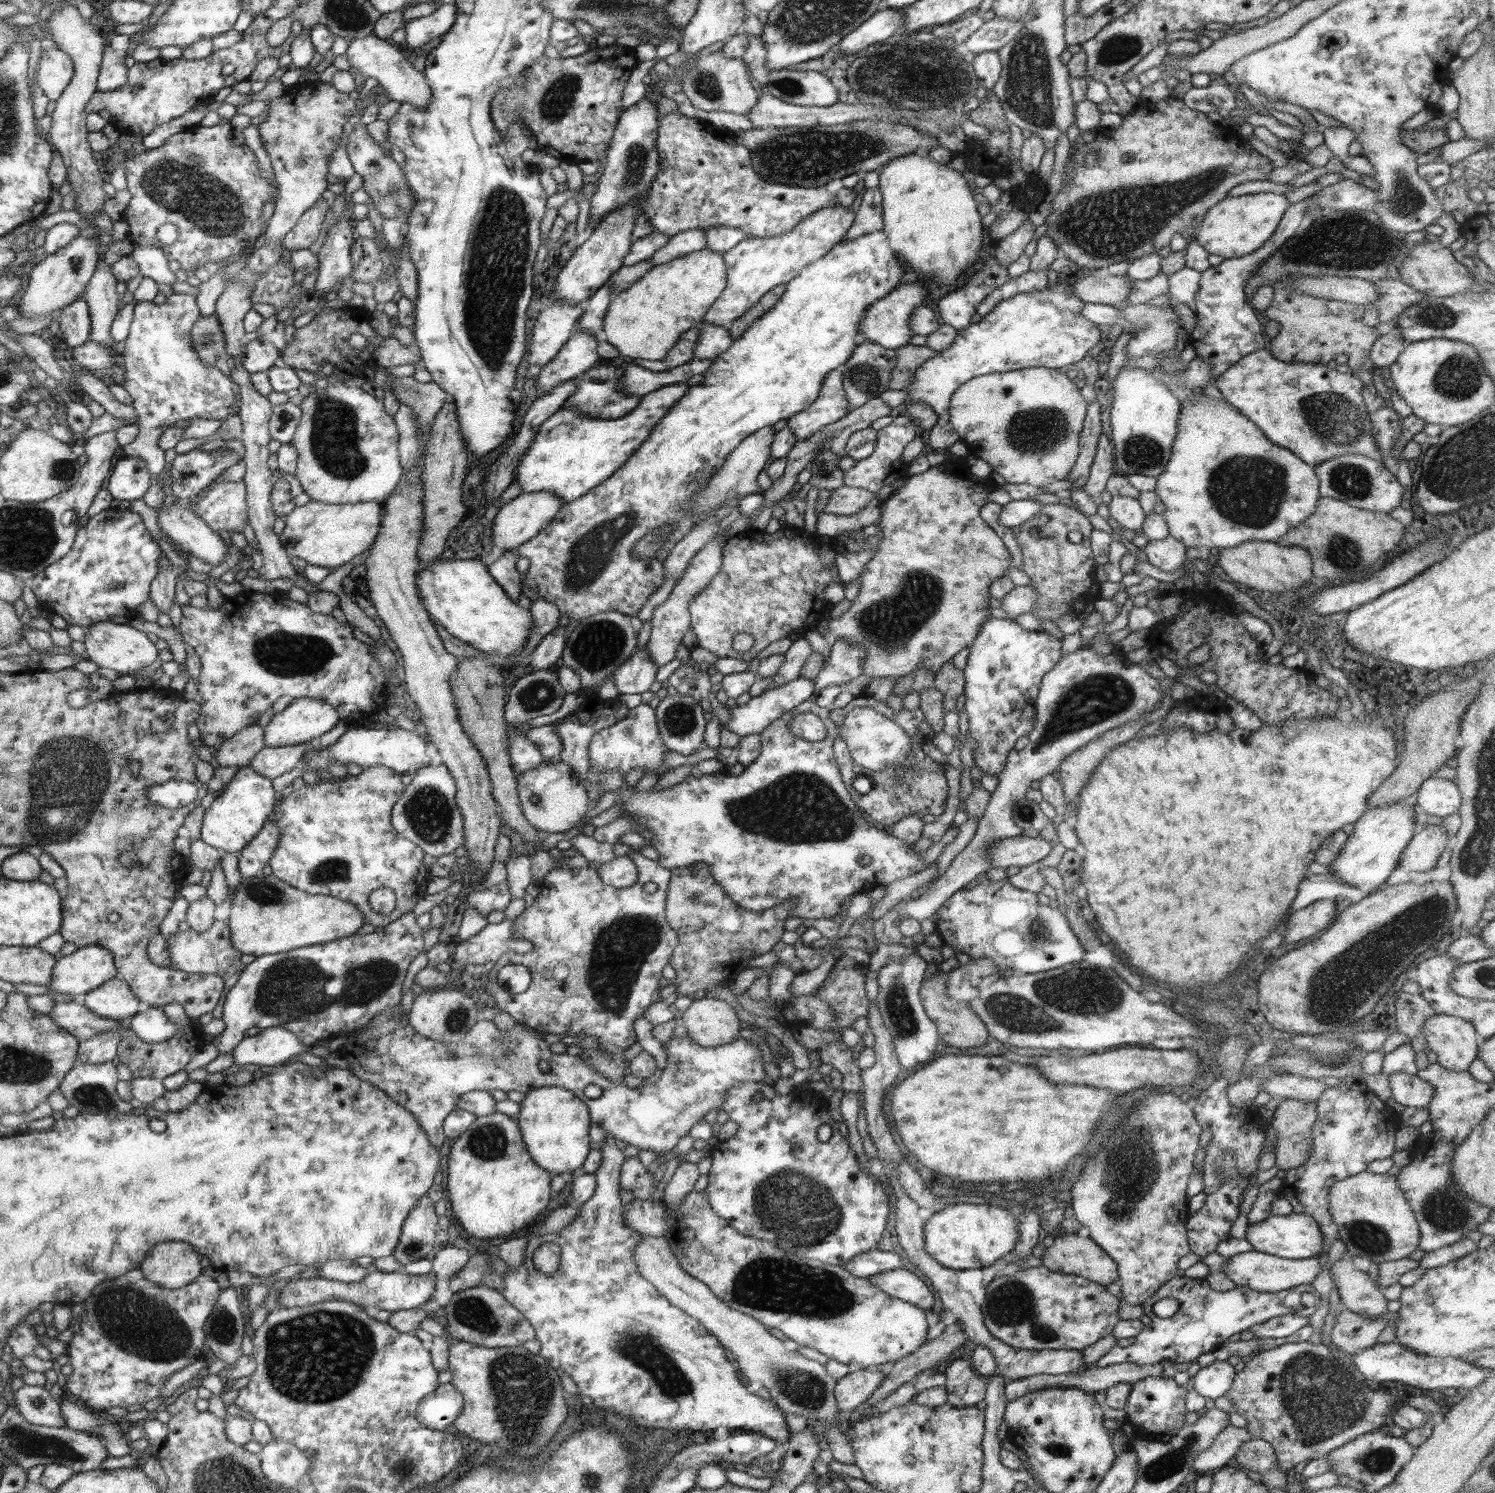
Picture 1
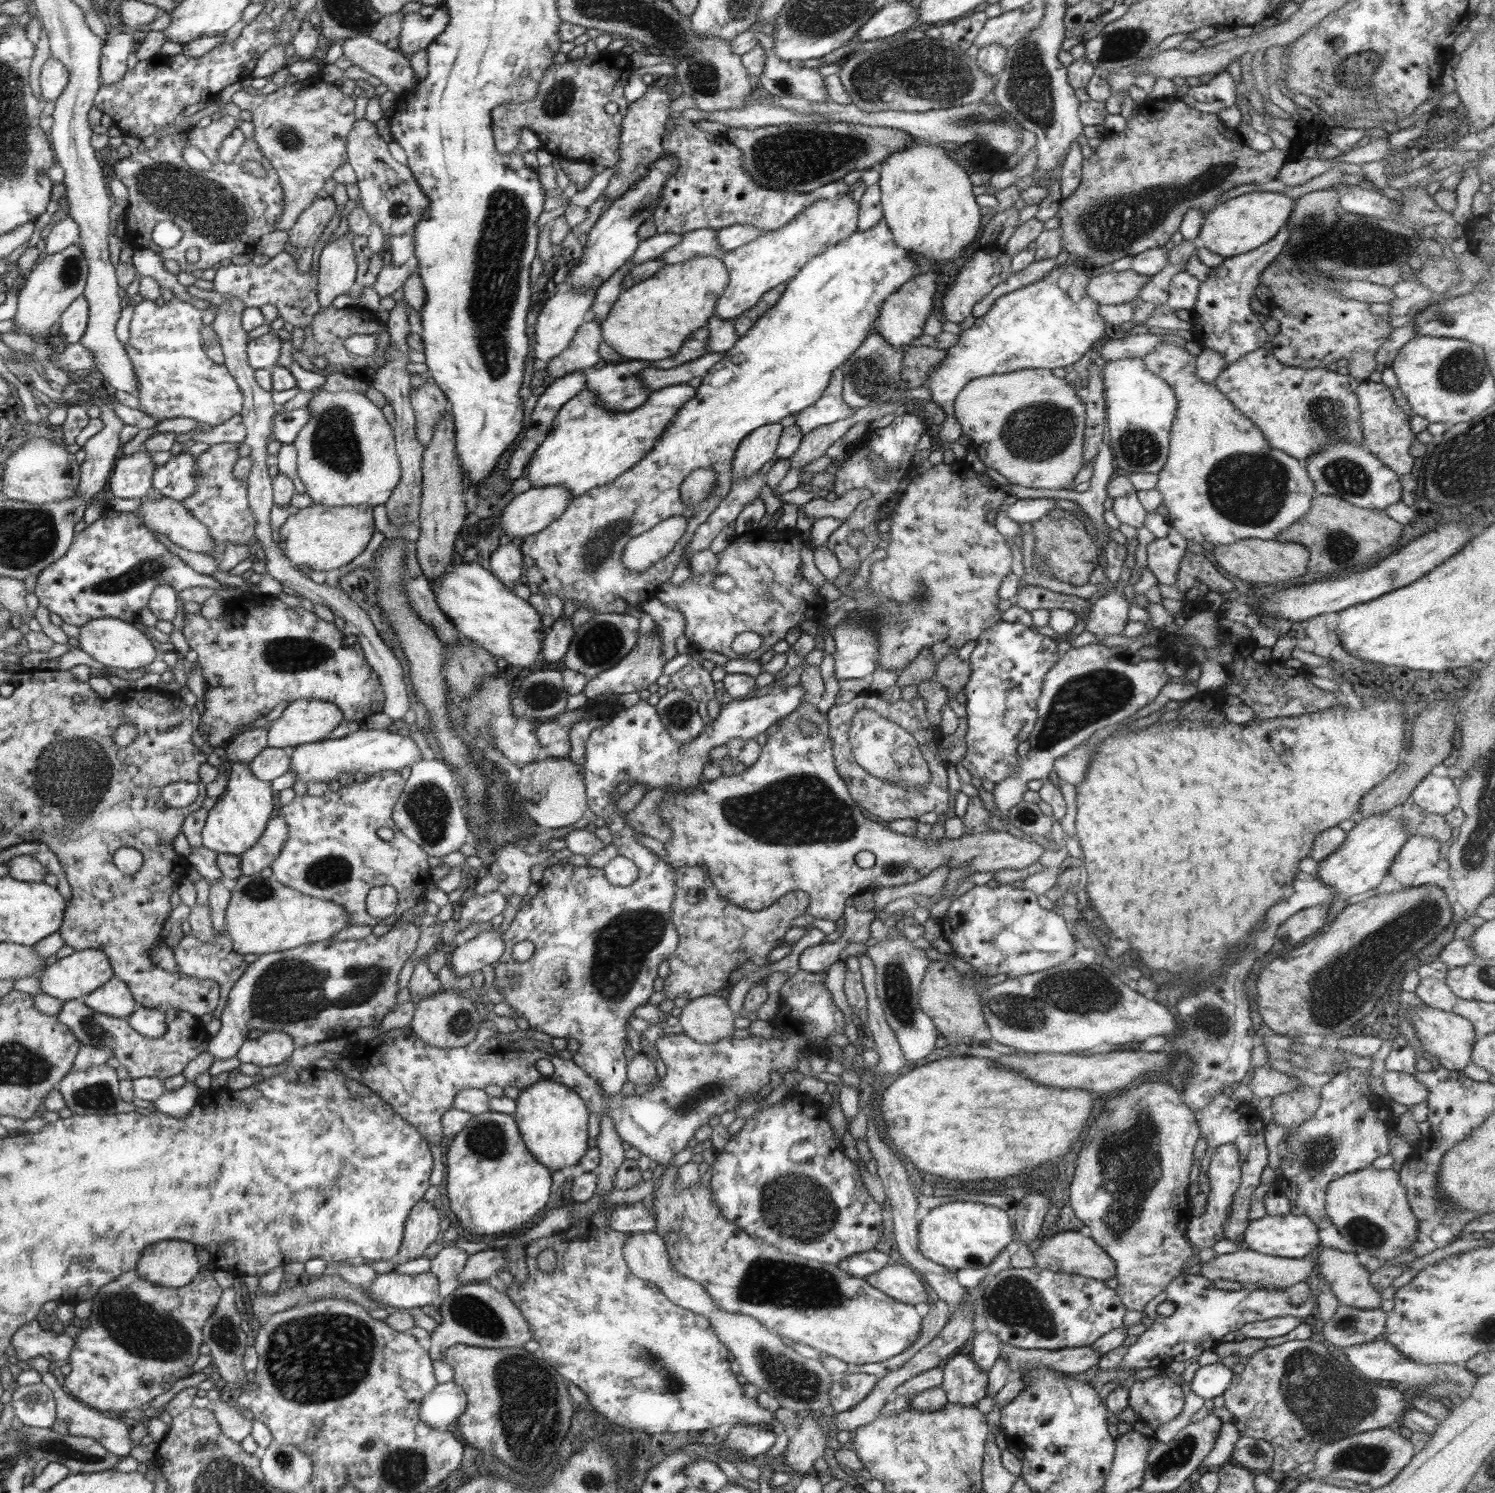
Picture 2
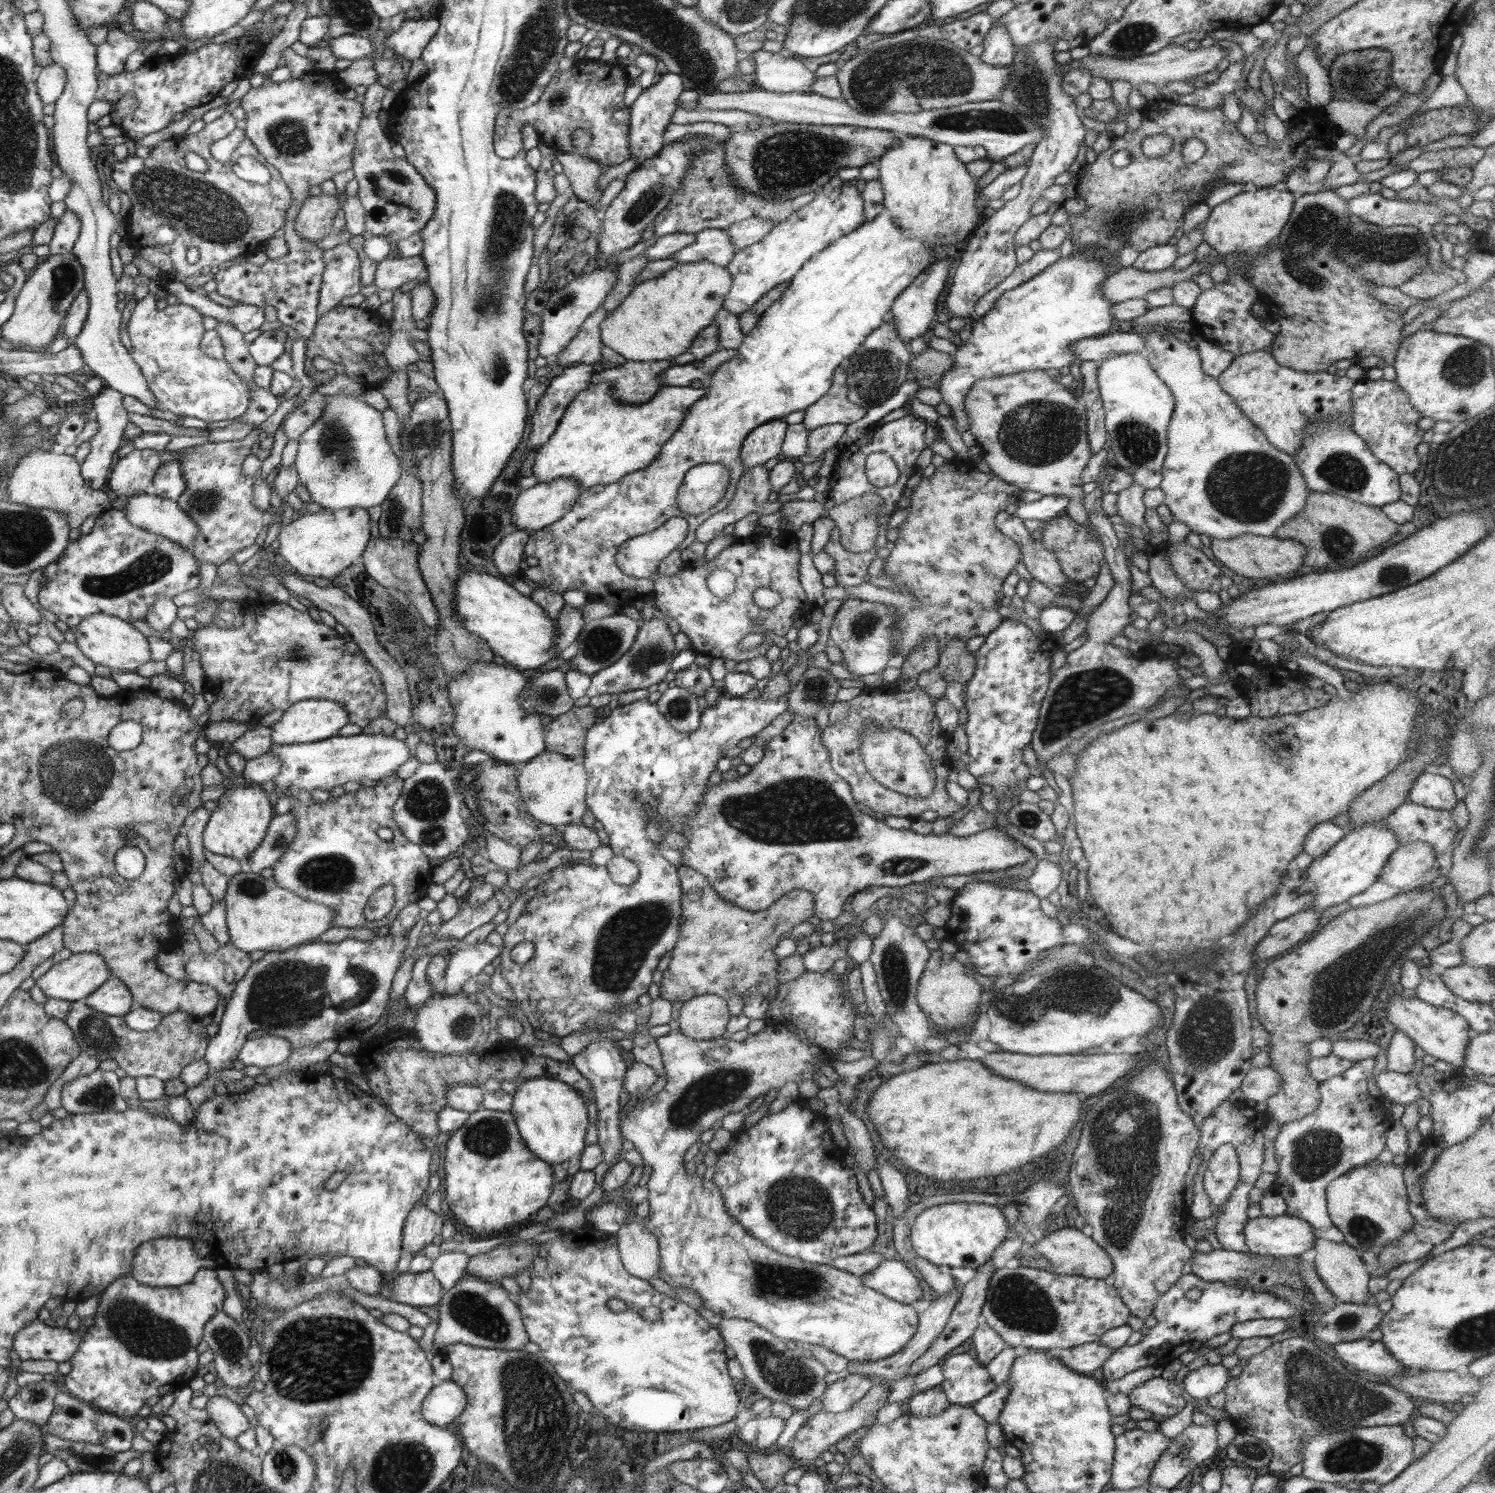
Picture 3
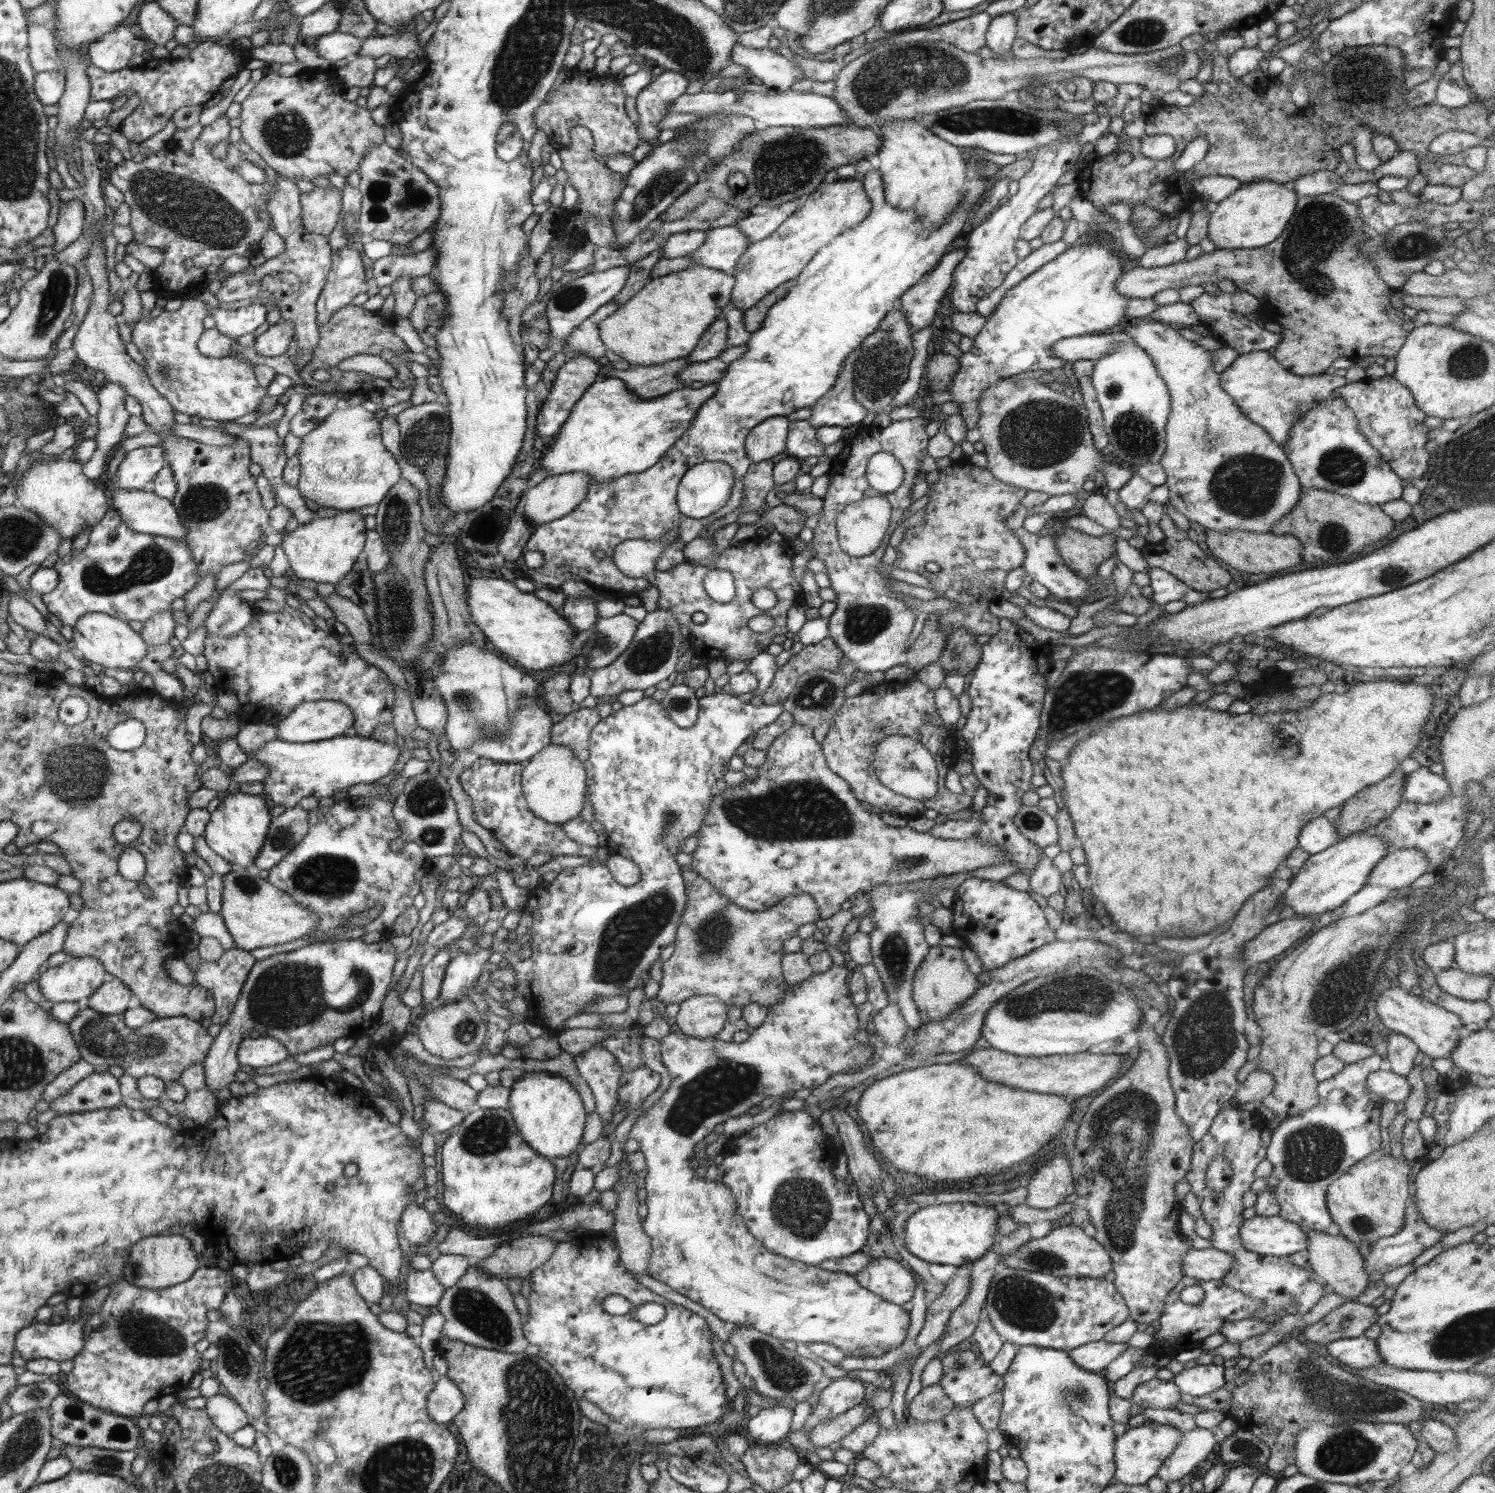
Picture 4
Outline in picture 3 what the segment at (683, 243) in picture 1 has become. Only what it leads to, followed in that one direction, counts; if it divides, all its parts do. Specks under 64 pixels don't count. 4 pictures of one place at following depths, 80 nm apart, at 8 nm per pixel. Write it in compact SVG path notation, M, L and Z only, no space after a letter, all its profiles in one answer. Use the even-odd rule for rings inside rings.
M706 229L696 232L696 240L679 250L673 259L680 263L694 263L707 260L716 266L727 267L737 253L727 229Z

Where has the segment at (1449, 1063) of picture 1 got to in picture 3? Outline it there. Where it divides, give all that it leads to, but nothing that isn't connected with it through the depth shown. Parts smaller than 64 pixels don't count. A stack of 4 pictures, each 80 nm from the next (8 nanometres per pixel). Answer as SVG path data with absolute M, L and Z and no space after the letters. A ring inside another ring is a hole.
M1401 994L1394 996L1385 1006L1388 1022L1396 1027L1396 1031L1406 1034L1408 1038L1420 1046L1426 1054L1434 1056L1436 1060L1444 1060L1454 1068L1463 1068L1464 1051L1470 1040L1468 1032L1470 1025L1466 1020L1451 1010L1432 1006L1420 998L1404 998Z

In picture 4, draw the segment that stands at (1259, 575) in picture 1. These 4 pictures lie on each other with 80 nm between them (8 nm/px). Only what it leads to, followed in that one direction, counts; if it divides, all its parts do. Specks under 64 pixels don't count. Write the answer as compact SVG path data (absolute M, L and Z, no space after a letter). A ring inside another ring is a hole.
M1207 530L1203 546L1230 566L1245 574L1250 572L1250 575L1260 574L1260 572L1266 575L1276 574L1276 572L1286 574L1290 572L1292 566L1300 564L1303 560L1302 544L1290 534L1276 535L1272 532L1258 534L1246 530L1232 530L1232 532L1218 534L1214 530Z

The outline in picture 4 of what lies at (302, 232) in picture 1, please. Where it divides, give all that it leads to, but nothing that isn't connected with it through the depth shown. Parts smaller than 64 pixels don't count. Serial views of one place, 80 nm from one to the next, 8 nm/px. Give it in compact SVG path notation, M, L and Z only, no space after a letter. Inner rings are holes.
M329 185L326 188L314 187L310 192L304 192L300 195L301 208L303 212L303 221L305 229L314 234L328 236L342 212L343 191L334 185Z

